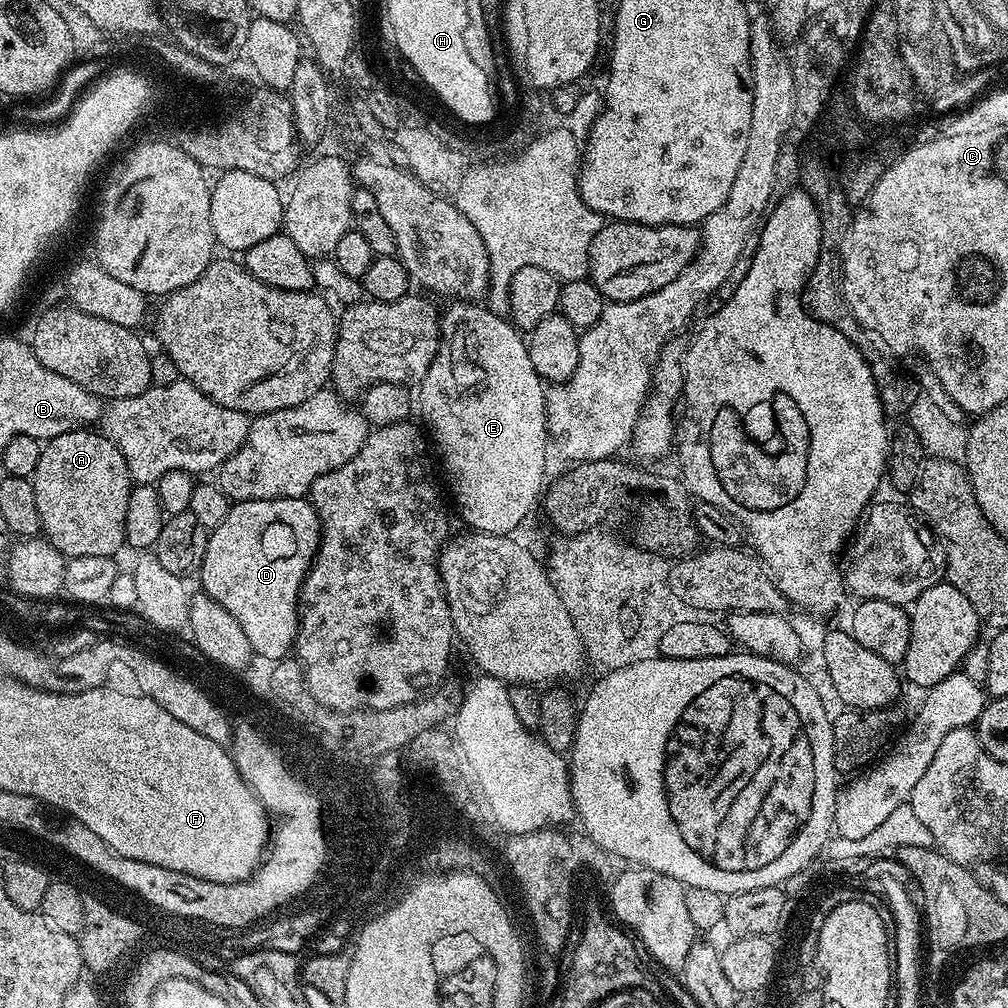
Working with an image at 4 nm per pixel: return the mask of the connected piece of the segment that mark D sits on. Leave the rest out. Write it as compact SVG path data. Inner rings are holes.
M304 498L277 500L242 500L233 503L226 518L208 534L206 554L198 579L203 595L214 598L242 626L253 653L282 660L293 651L296 629L300 627L300 588L308 577L308 569L320 549L320 519Z

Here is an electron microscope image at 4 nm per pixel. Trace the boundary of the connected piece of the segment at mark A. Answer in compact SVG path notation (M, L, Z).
M81 430L78 432L67 432L66 434L58 434L53 440L47 441L41 447L40 457L38 458L38 466L32 472L30 477L34 486L34 499L38 501L38 518L42 518L42 536L48 543L53 544L65 558L73 556L110 556L115 557L119 548L125 547L124 531L126 530L126 502L130 502L130 494L134 487L132 475L128 472L128 463L126 458L122 458L122 454L118 450L118 446L114 446L114 442L110 442L103 434L96 430Z

